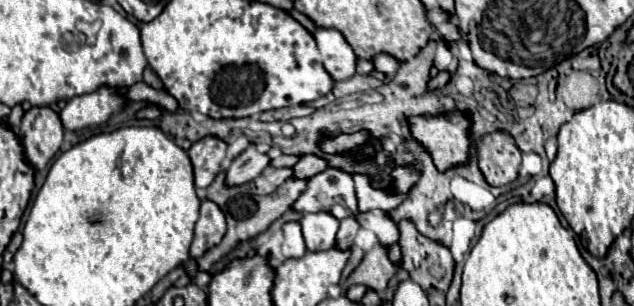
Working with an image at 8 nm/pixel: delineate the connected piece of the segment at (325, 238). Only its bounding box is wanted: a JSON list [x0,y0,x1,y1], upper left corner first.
[302,211,340,251]

